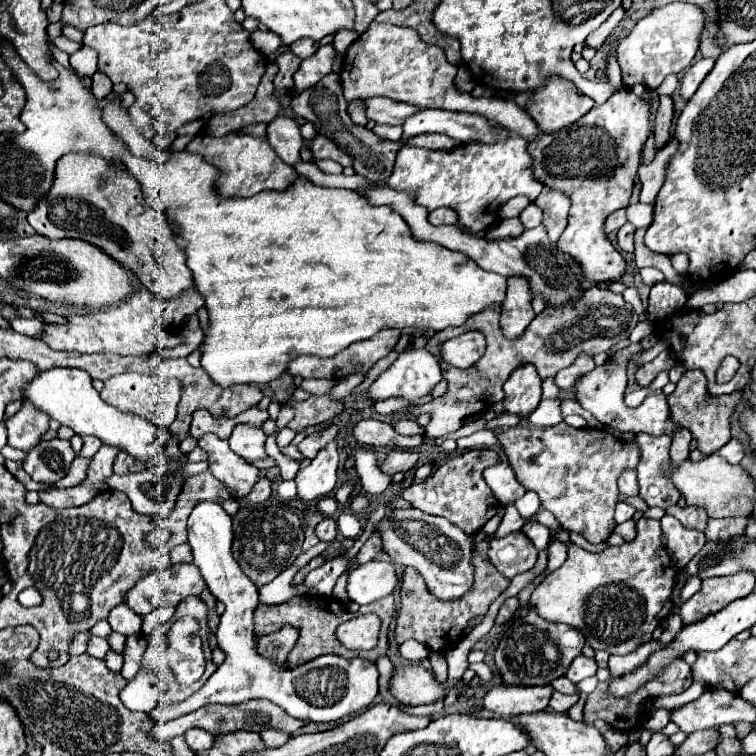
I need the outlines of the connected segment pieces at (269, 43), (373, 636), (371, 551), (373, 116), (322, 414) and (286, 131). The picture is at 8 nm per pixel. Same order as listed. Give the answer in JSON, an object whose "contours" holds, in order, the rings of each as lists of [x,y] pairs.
{"contours":[[[[255,30],[251,33],[251,41],[265,56],[270,56],[282,45],[279,36],[270,30]]],[[[364,614],[338,626],[338,640],[350,650],[370,650],[376,646],[380,634],[380,618]]],[[[374,532],[374,534],[364,542],[364,546],[360,548],[360,552],[358,552],[358,556],[356,556],[358,564],[364,564],[364,562],[368,562],[368,560],[374,560],[380,550],[382,550],[382,534],[380,534],[380,532]]],[[[370,98],[366,102],[366,114],[376,124],[390,124],[390,126],[402,126],[406,118],[414,112],[418,112],[418,106],[410,106],[406,102],[394,102],[390,98]]],[[[310,396],[304,402],[294,402],[292,400],[290,406],[296,408],[294,420],[288,424],[288,428],[292,428],[294,432],[300,432],[300,430],[304,430],[308,426],[314,426],[314,424],[328,422],[330,418],[340,414],[342,408],[344,408],[342,402],[334,402],[328,396]]],[[[276,116],[266,128],[266,136],[268,136],[268,142],[274,148],[274,152],[286,164],[294,166],[294,164],[298,164],[302,160],[299,152],[297,152],[297,145],[302,144],[303,138],[300,126],[294,119],[288,118],[288,116]]]]}

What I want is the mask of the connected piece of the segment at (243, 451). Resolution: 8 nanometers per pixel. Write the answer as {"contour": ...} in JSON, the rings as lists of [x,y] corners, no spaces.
{"contour":[[[244,424],[236,426],[230,436],[230,448],[236,454],[244,456],[250,464],[254,464],[256,460],[268,458],[264,442],[266,442],[266,434],[260,428],[252,428],[252,426],[244,426]]]}

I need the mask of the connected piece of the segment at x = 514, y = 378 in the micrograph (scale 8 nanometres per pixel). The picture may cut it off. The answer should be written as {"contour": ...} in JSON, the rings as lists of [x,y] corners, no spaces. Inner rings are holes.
{"contour":[[[532,364],[514,370],[514,374],[510,374],[510,378],[504,384],[504,392],[514,392],[514,400],[508,400],[508,396],[504,398],[506,412],[522,414],[526,418],[540,402],[540,384],[542,380],[538,378],[538,372]]]}

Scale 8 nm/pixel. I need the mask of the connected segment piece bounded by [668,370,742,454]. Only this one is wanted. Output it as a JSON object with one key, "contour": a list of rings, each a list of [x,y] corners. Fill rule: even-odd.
{"contour":[[[688,370],[680,382],[676,384],[676,390],[668,396],[670,414],[672,420],[678,422],[682,428],[690,430],[690,434],[698,442],[698,450],[702,454],[712,454],[720,450],[732,436],[730,436],[730,418],[742,398],[742,392],[726,394],[726,396],[710,396],[706,374],[702,370]]]}

